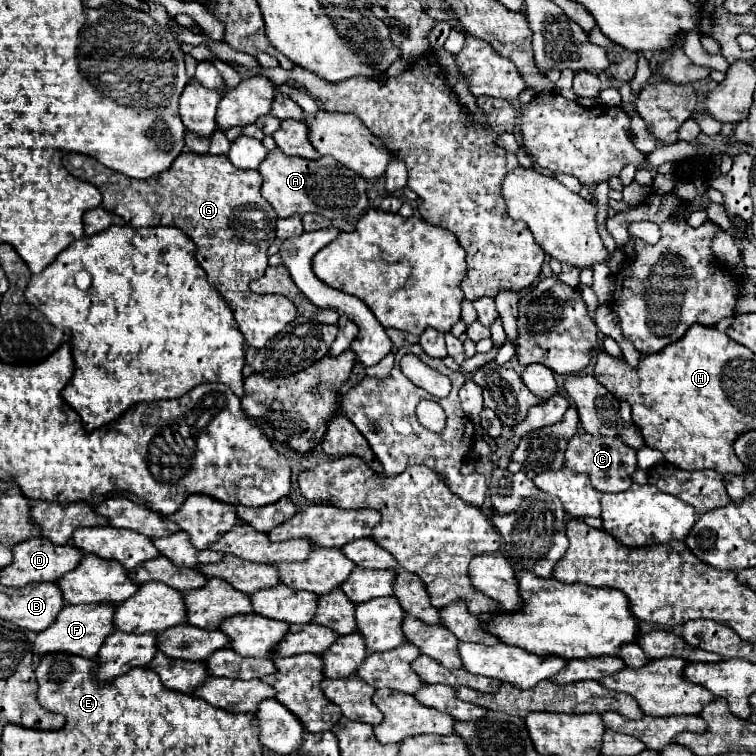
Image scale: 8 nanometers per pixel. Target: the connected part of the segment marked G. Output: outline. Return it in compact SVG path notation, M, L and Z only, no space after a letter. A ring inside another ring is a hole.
M182 151L174 163L172 169L148 177L148 179L130 179L126 175L120 175L116 171L106 169L100 161L82 155L82 153L66 153L62 155L62 165L78 179L84 179L92 185L96 185L102 193L102 207L118 213L126 225L130 227L152 227L152 225L174 225L184 229L184 233L194 241L196 245L196 261L204 267L210 285L224 297L228 307L234 313L234 319L246 339L248 345L260 349L266 345L266 341L274 335L278 335L288 323L296 317L296 307L290 299L284 295L256 295L250 291L248 283L262 277L268 267L268 247L276 239L276 211L270 207L268 201L260 195L262 177L258 171L244 171L236 169L226 155L198 155L192 151Z

